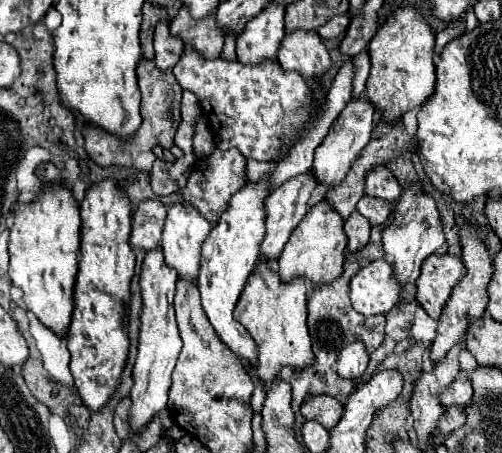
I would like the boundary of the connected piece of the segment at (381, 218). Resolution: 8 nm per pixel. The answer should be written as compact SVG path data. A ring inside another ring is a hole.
M367 194L357 204L357 210L371 222L371 226L387 222L389 216L391 216L391 208L393 208L391 202L381 200L381 198L373 198L373 196L367 196Z

